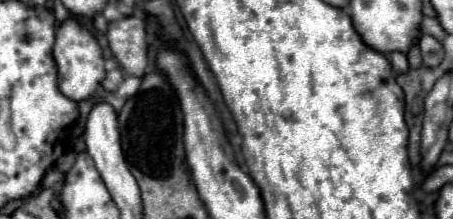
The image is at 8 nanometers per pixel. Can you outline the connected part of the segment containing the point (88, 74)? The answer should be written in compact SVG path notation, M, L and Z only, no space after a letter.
M69 18L61 24L57 30L55 46L53 46L53 58L57 62L57 76L59 76L59 90L73 102L81 102L89 98L95 88L105 78L105 60L101 54L101 46L97 44L97 38L75 18Z

